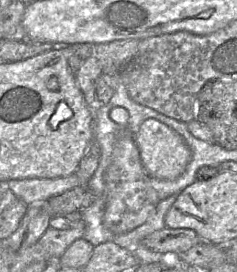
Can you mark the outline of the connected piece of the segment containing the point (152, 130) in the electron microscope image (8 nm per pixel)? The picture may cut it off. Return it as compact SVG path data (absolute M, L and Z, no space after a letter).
M154 118L142 123L135 142L149 177L174 180L185 172L192 159L192 152L183 137Z

